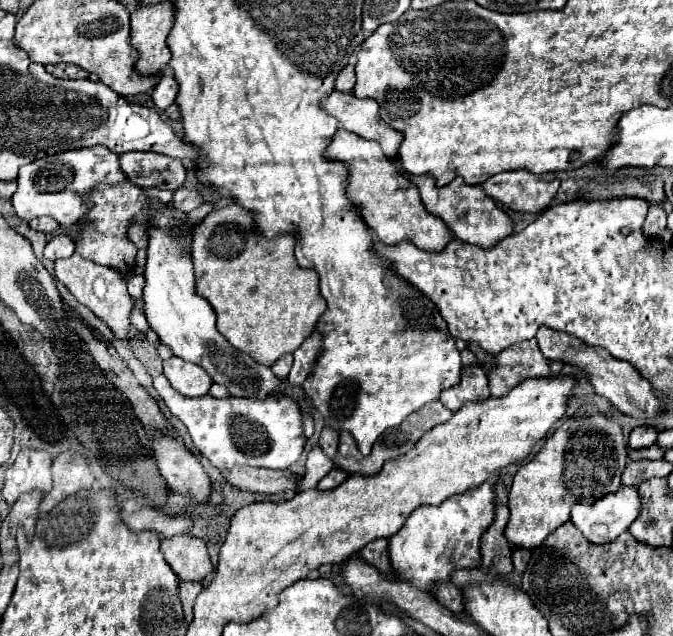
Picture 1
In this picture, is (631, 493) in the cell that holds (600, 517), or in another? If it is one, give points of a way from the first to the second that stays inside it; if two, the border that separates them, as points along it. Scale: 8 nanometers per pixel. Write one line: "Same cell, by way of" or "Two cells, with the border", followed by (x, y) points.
Same cell, by way of (601, 510)

